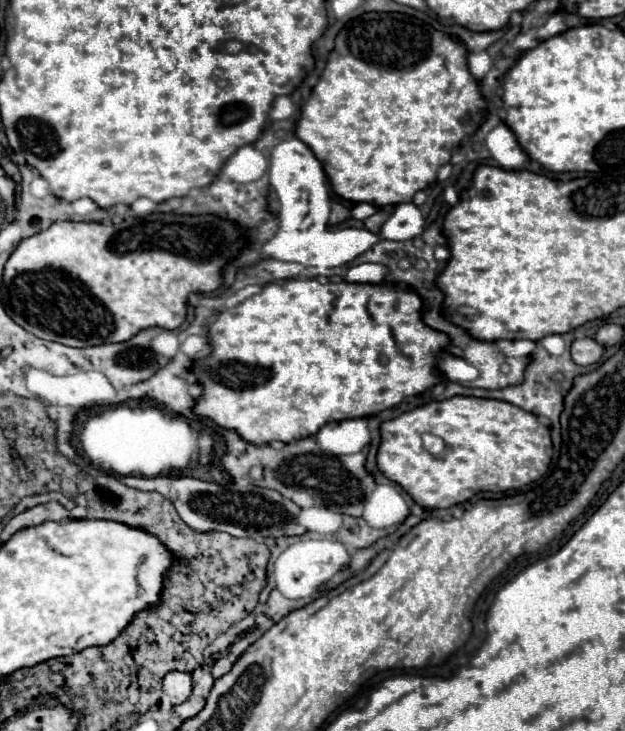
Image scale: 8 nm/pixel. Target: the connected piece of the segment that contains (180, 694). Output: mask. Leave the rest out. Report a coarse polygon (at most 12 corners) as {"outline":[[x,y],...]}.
{"outline":[[169,672],[163,694],[173,706],[187,702],[193,690],[189,674]]}

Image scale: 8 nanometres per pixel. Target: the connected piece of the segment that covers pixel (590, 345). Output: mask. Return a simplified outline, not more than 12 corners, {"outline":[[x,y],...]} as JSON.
{"outline":[[593,338],[575,340],[571,356],[581,366],[597,364],[605,348]]}

